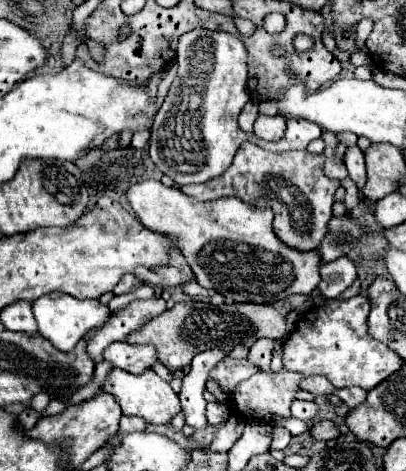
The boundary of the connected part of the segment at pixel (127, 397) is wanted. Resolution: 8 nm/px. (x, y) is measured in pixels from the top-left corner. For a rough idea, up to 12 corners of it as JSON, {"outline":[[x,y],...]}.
{"outline":[[112,368],[100,386],[122,414],[168,424],[182,408],[156,372]]}

